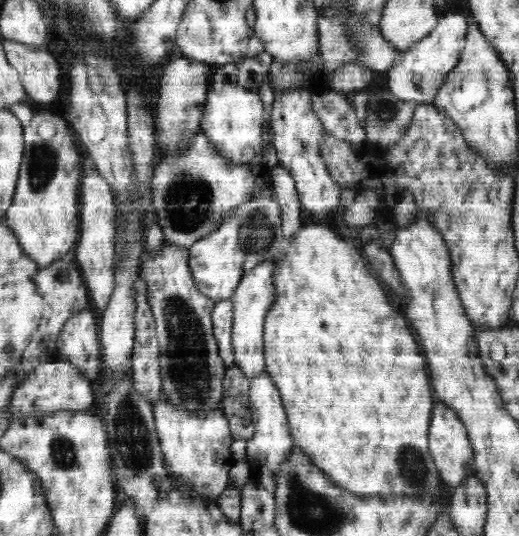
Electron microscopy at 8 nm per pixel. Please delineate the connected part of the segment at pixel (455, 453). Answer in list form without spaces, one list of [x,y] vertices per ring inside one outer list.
[[[444,402],[435,403],[434,417],[432,417],[432,425],[430,425],[430,449],[432,459],[438,468],[440,479],[444,484],[453,488],[463,485],[466,477],[475,473],[474,469],[474,452],[468,437],[466,426],[458,417],[458,414],[449,408]]]

